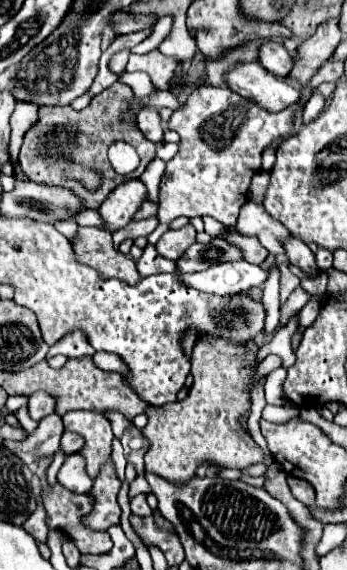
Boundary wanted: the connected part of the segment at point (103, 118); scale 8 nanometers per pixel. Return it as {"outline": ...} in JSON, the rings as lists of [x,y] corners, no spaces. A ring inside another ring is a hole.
{"outline":[[[117,81],[99,95],[93,97],[93,101],[83,109],[75,111],[71,105],[67,107],[55,107],[55,105],[41,105],[39,107],[39,119],[35,125],[29,127],[29,131],[23,137],[21,153],[19,153],[19,165],[23,173],[35,181],[35,183],[45,183],[45,185],[61,185],[69,189],[83,189],[79,181],[69,181],[65,177],[65,167],[73,165],[93,165],[97,159],[105,163],[105,179],[99,189],[91,191],[93,197],[107,197],[117,183],[123,183],[125,177],[113,177],[113,169],[107,161],[107,147],[113,141],[127,141],[129,139],[145,139],[145,135],[137,127],[129,127],[129,123],[117,123],[117,111],[125,109],[125,103],[133,103],[135,111],[139,111],[139,103],[133,97],[133,91]]]}

